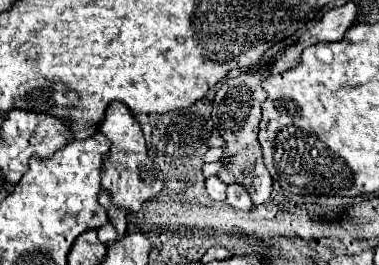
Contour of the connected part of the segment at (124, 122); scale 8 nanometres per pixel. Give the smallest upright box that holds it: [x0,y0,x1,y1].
[97,101,165,211]

